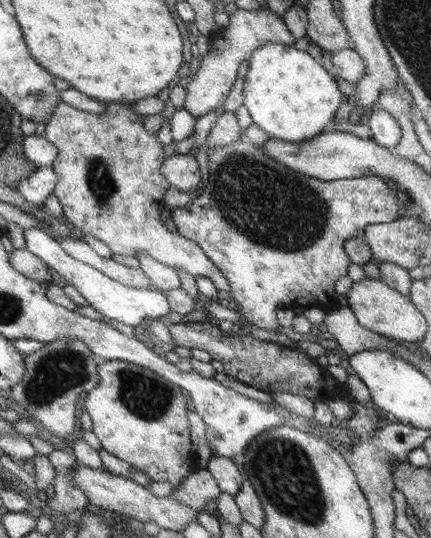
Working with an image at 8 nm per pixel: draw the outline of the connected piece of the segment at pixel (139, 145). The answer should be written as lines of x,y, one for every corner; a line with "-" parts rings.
60,102
46,124
45,138
54,143
58,150
58,157
52,169
57,173
59,180
53,194
57,196
66,220
77,229
81,229
84,236
103,241
113,254
136,257
145,251
171,269
182,269
193,277
207,277
215,284
220,295
230,297
231,285
227,277
217,269
205,252
194,241
178,235
177,232
168,231
161,220
163,197
170,188
169,182
161,173
161,167
170,153
169,148
159,142
157,133
148,133
144,129
145,116
133,112
130,105
112,102
104,102
104,105
106,113
93,114

